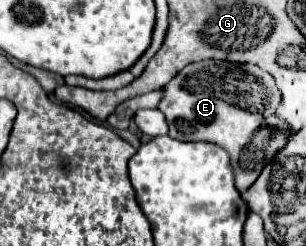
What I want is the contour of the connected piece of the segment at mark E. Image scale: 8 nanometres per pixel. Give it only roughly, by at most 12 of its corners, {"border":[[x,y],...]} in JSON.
{"border":[[204,60],[162,88],[178,140],[214,142],[244,194],[286,142],[278,98]]}

